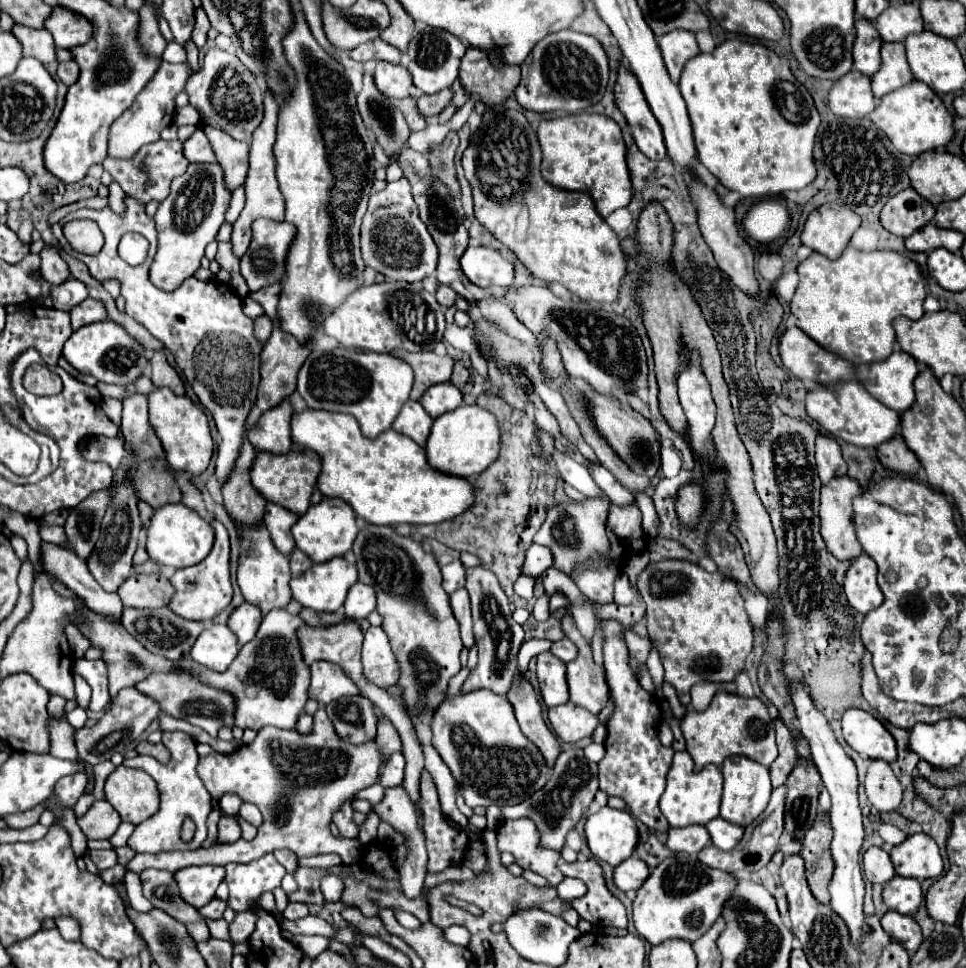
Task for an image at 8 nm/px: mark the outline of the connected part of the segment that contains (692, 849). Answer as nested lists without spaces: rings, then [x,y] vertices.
[[[695,825],[687,829],[671,829],[667,847],[671,851],[683,851],[683,853],[699,853],[709,843],[709,833],[705,827]]]

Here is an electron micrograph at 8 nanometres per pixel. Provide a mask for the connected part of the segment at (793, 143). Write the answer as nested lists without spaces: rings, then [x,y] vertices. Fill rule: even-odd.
[[[731,39],[715,47],[713,53],[699,53],[687,61],[679,89],[693,125],[697,159],[727,189],[739,191],[743,197],[777,197],[791,189],[803,189],[815,181],[813,143],[819,129],[819,113],[809,91],[765,45]]]

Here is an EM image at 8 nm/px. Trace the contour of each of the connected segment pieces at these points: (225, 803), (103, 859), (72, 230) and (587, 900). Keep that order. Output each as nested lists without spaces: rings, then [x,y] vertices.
[[[227,793],[227,795],[223,795],[223,799],[219,801],[221,809],[223,809],[227,815],[237,815],[242,803],[243,801],[241,801],[239,797],[235,797],[233,793]]]
[[[95,849],[95,851],[91,851],[91,861],[97,865],[99,871],[105,871],[117,863],[117,855],[113,849],[109,849],[109,851]]]
[[[83,219],[68,222],[63,233],[74,250],[87,255],[97,255],[103,247],[103,235],[94,221]]]
[[[595,859],[589,861],[559,861],[559,871],[567,877],[577,877],[587,885],[587,893],[577,901],[565,903],[567,907],[575,909],[585,921],[603,929],[603,927],[627,927],[625,907],[619,899],[615,899],[609,889],[605,887],[603,871]]]

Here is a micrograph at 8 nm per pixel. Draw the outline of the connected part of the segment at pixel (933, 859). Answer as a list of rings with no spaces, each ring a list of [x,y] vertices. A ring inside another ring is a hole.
[[[913,833],[901,845],[891,849],[891,861],[897,875],[929,879],[939,877],[943,871],[943,857],[935,839],[927,833]]]

